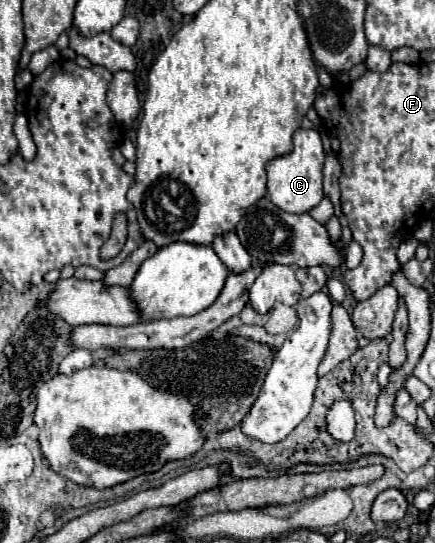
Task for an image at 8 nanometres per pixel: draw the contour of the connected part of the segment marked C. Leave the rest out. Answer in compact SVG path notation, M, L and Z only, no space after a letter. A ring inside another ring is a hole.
M297 129L293 135L295 149L289 155L267 163L267 197L287 213L307 213L323 199L323 161L325 151L315 129Z

